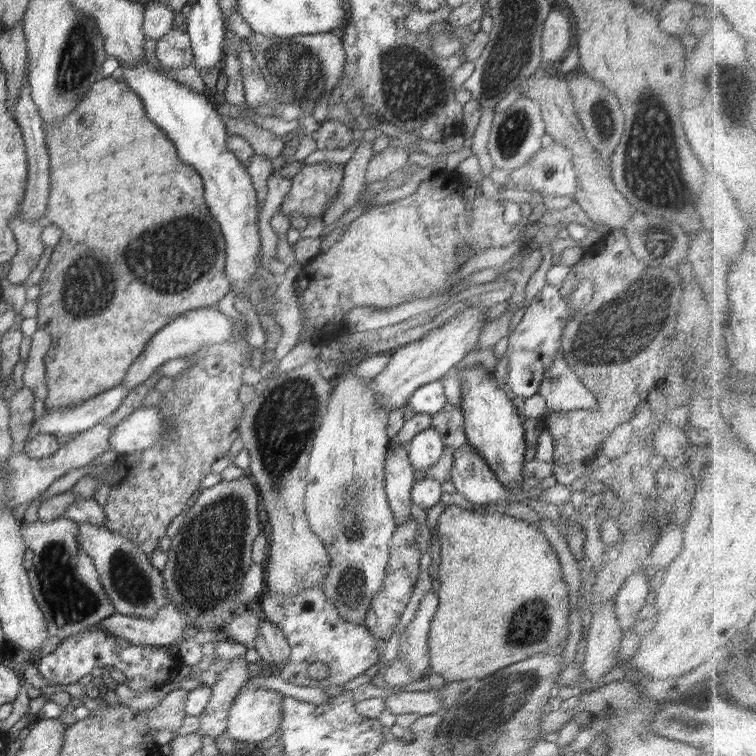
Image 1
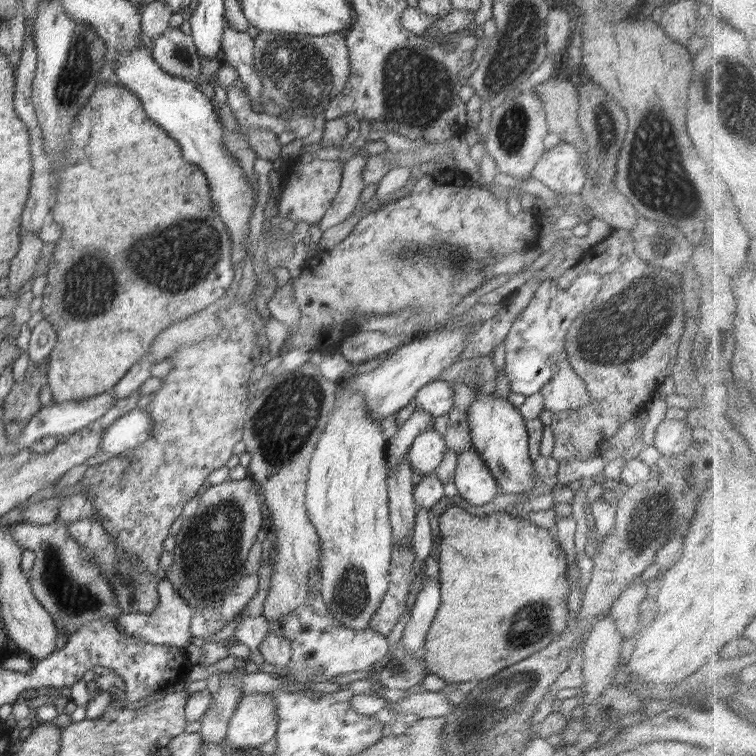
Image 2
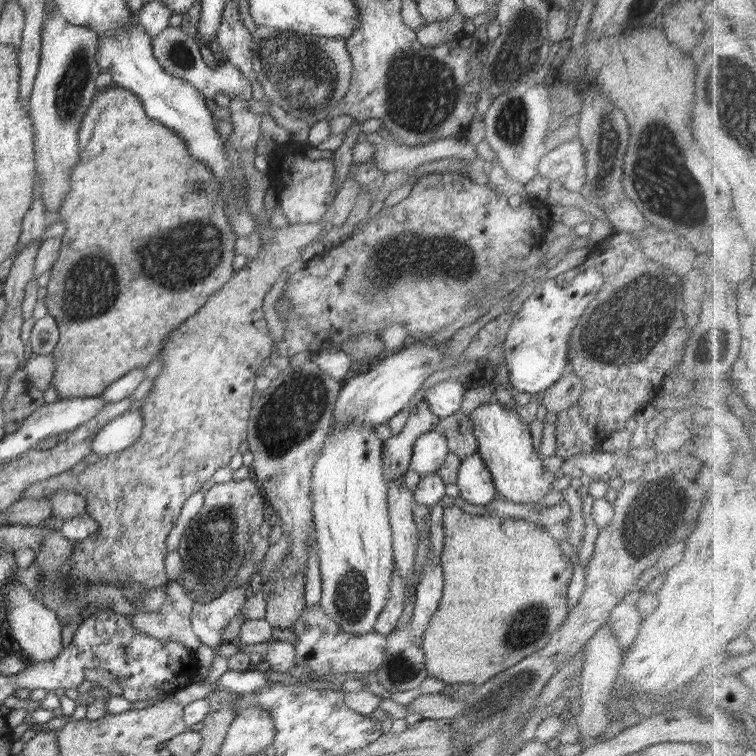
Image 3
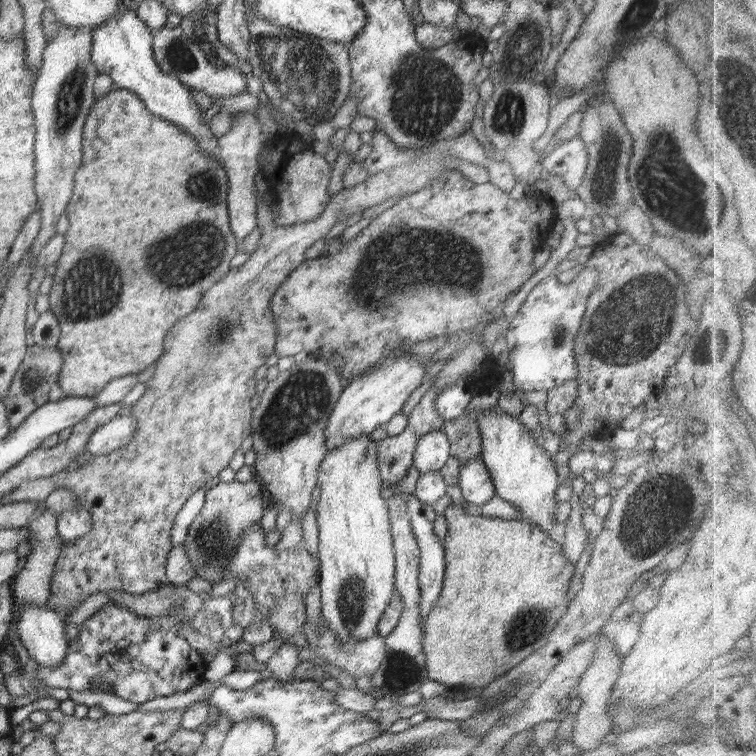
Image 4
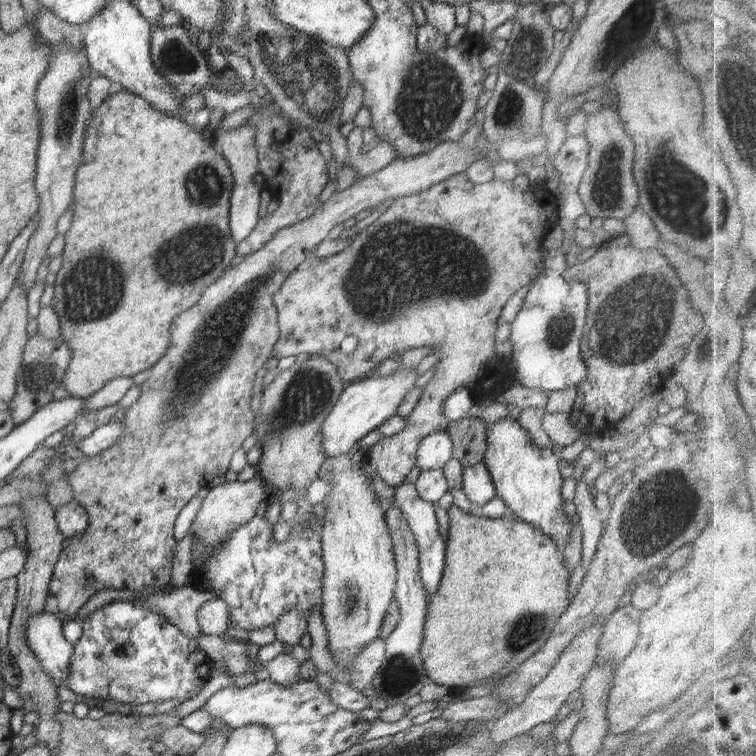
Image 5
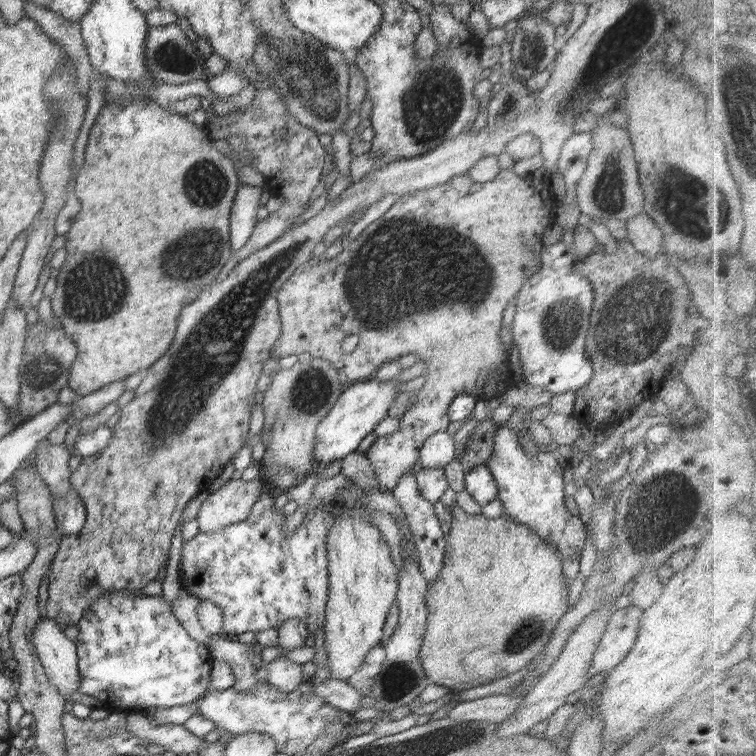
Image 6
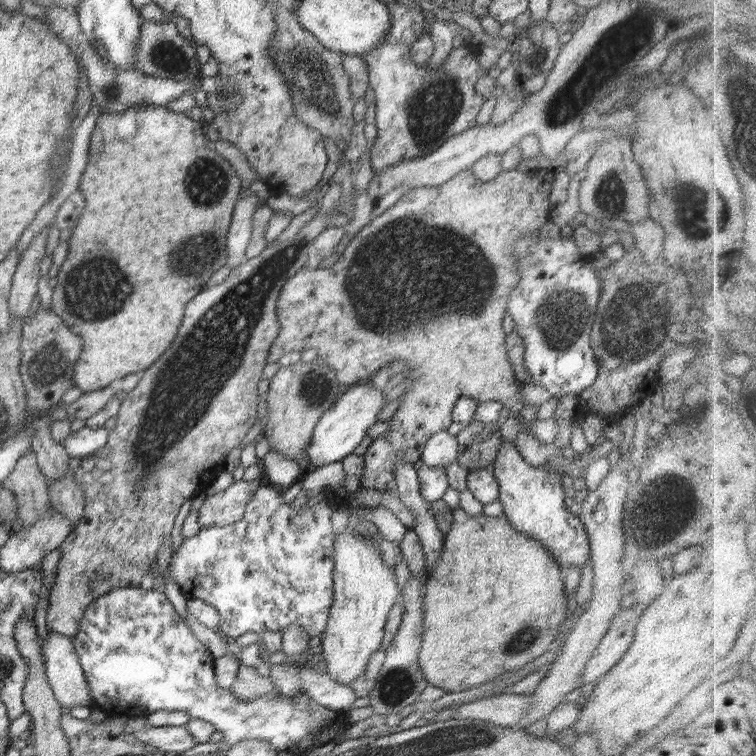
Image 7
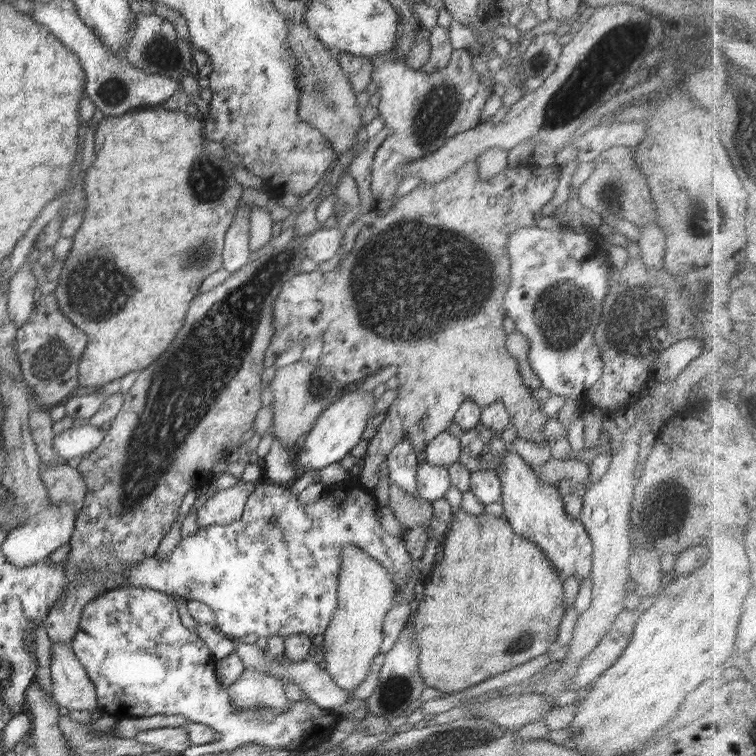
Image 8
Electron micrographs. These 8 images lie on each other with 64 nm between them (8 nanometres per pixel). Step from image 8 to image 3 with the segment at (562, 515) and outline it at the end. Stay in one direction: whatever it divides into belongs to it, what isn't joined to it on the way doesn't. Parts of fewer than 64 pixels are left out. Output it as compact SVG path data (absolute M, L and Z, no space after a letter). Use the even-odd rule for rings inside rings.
M491 400L489 404L482 404L472 410L469 417L477 440L477 452L491 472L496 490L499 492L498 497L539 507L559 475L544 468L542 454L534 450L529 425L522 422L518 409L507 408Z

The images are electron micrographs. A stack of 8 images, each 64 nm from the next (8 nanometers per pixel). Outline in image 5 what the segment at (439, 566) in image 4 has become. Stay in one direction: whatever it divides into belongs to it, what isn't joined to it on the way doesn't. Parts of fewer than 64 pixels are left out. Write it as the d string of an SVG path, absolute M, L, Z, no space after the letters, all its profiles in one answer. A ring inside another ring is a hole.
M404 481L400 486L396 487L396 494L393 502L396 503L405 514L407 523L415 536L415 544L419 553L419 573L424 584L425 589L428 591L429 597L432 596L438 586L443 575L445 567L445 537L438 529L436 522L436 512L434 511L434 503L422 500L417 493L414 483Z

